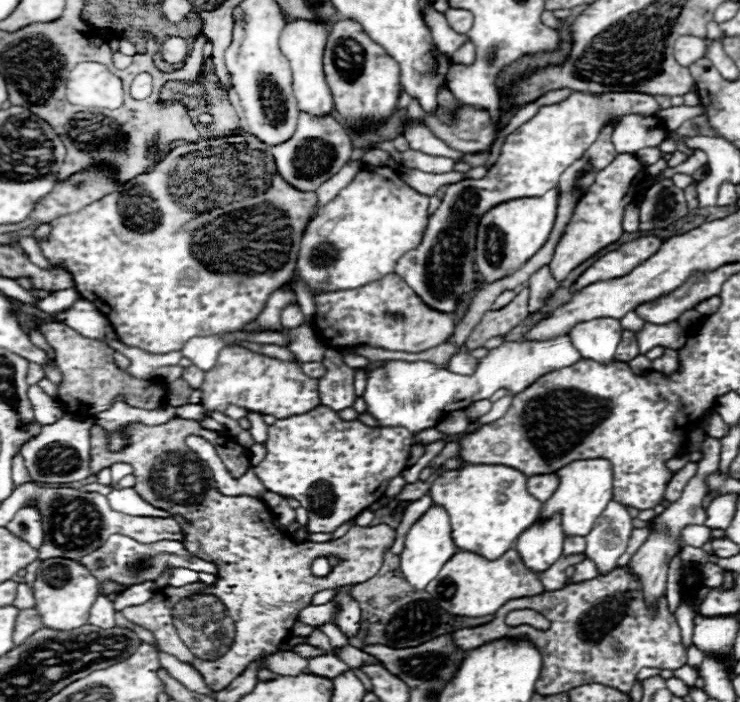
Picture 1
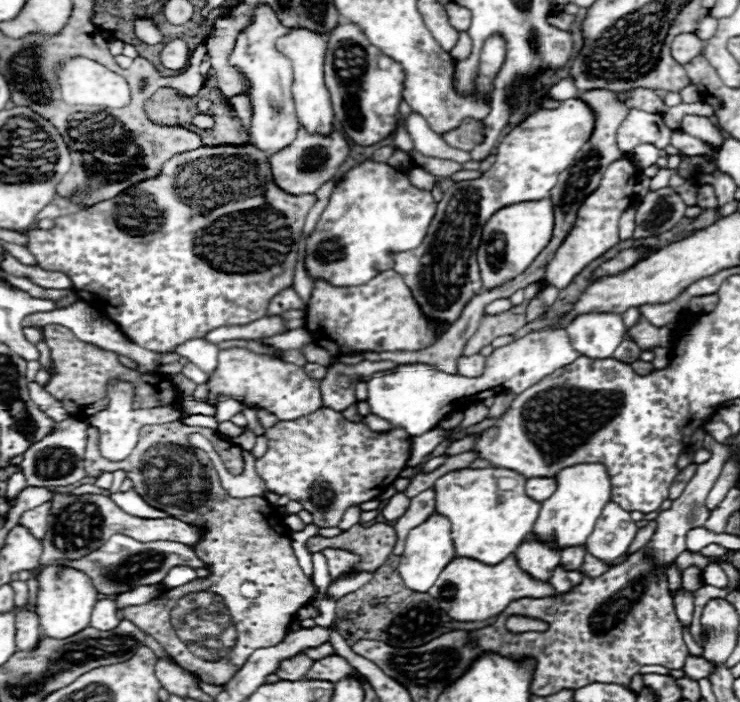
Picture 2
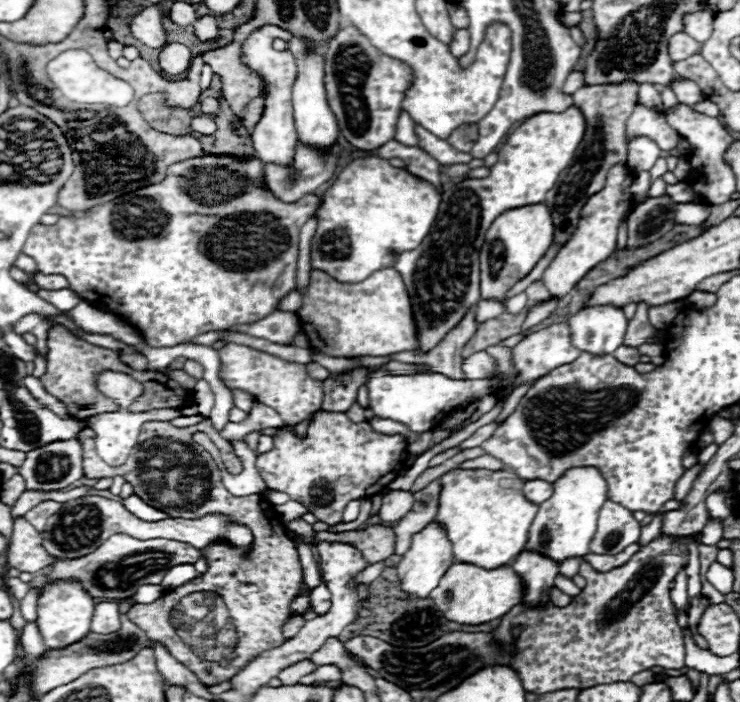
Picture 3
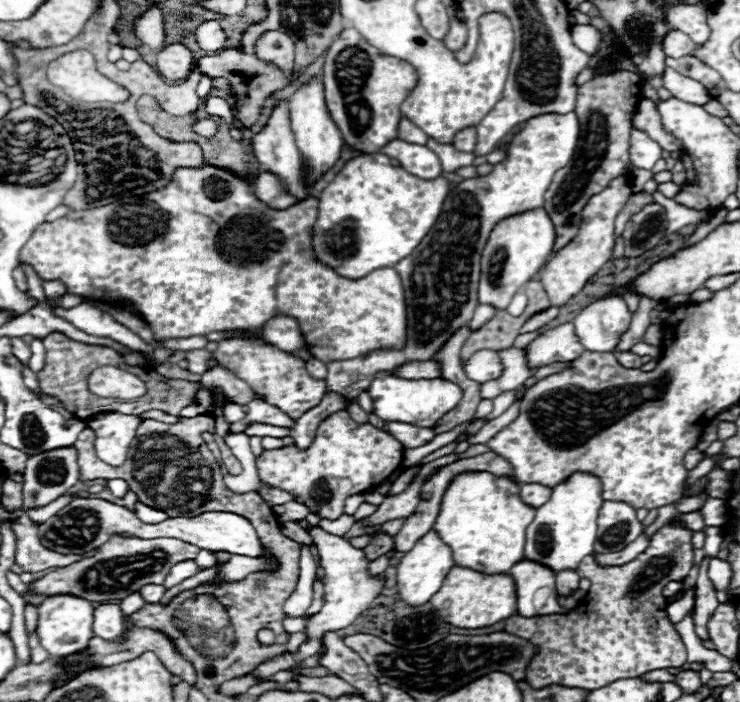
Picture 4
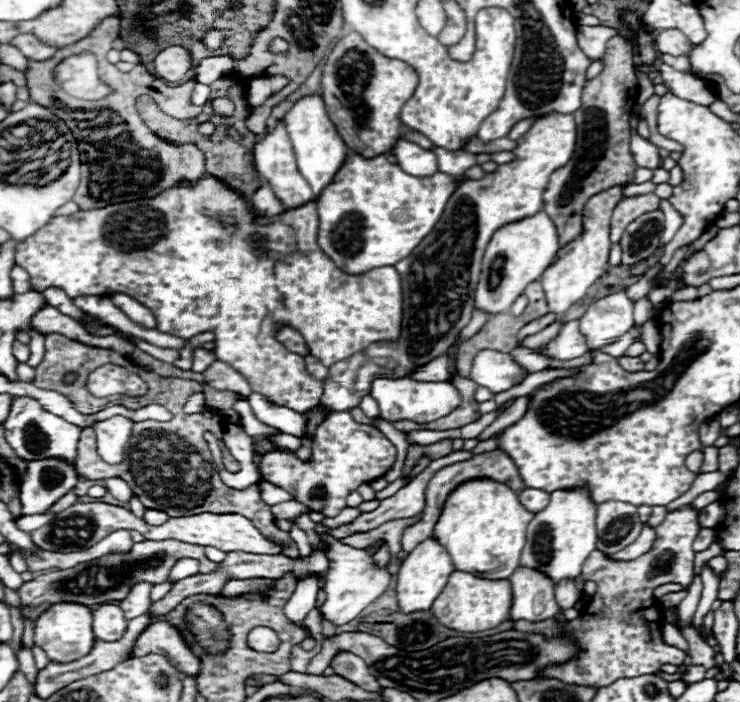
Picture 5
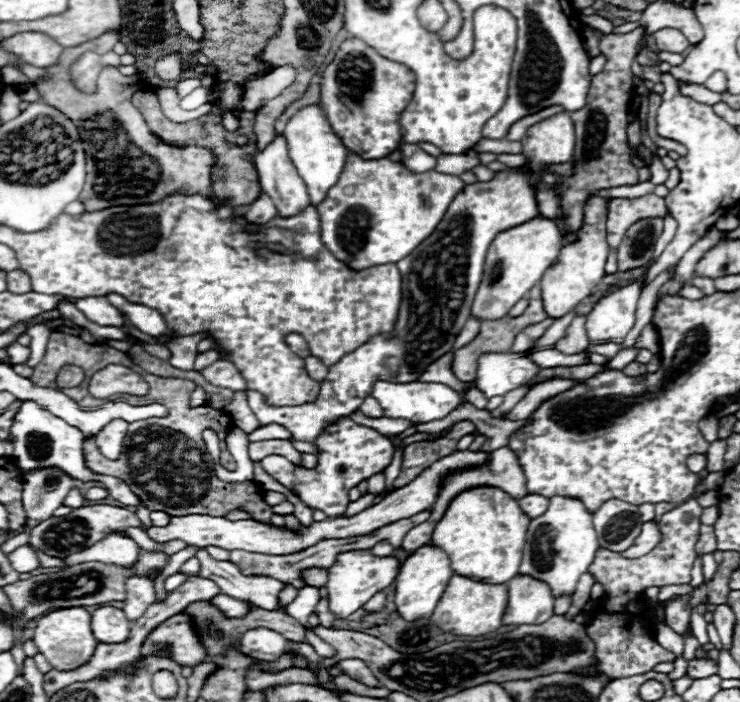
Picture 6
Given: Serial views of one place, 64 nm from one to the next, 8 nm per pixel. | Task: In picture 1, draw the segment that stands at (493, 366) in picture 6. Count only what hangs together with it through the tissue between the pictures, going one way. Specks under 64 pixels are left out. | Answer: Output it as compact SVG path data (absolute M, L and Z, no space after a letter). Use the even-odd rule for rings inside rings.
M458 354L458 356L454 356L452 358L452 362L450 362L450 370L452 372L456 372L456 374L464 374L464 376L470 376L472 372L476 372L476 368L478 368L478 358L474 358L474 356L470 356L470 354Z

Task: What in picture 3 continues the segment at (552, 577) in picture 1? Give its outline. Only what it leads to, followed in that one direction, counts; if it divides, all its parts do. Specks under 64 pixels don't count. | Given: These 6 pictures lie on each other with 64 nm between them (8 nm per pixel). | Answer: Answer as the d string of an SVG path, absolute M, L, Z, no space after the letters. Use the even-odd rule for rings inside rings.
M556 576L554 586L556 586L558 590L562 590L564 594L568 594L568 596L576 596L576 594L580 594L580 588L578 588L574 582L570 582L568 578L564 578L564 576Z

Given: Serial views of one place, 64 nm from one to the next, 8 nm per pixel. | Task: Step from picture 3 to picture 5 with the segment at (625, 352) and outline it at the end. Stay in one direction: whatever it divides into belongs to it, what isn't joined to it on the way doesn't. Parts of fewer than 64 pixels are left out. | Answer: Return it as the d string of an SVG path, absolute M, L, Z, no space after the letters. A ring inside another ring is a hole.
M620 358L618 362L626 372L642 372L644 370L644 362L640 358Z

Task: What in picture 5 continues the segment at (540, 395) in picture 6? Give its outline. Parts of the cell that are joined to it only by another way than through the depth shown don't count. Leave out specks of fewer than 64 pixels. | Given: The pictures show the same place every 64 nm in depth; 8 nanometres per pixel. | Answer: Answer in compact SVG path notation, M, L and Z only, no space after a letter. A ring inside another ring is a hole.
M530 394L528 396L522 396L522 398L518 398L502 416L498 416L478 438L480 440L486 440L486 438L490 438L494 432L498 432L498 430L502 430L502 428L506 428L506 426L512 426L512 424L516 424L524 414L526 414L526 408L528 408L528 402L530 402Z

